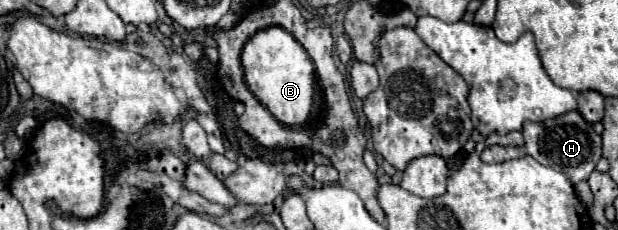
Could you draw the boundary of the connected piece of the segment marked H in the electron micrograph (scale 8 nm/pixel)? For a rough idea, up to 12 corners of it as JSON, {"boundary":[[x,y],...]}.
{"boundary":[[576,110],[526,122],[526,152],[588,180],[602,138]]}

